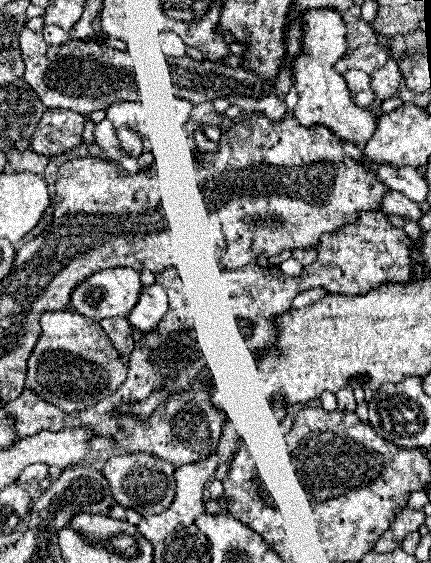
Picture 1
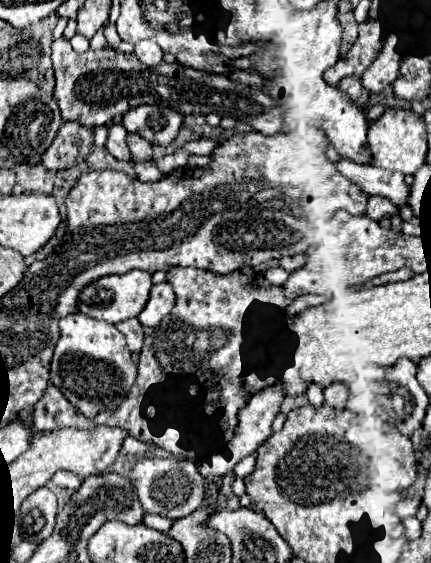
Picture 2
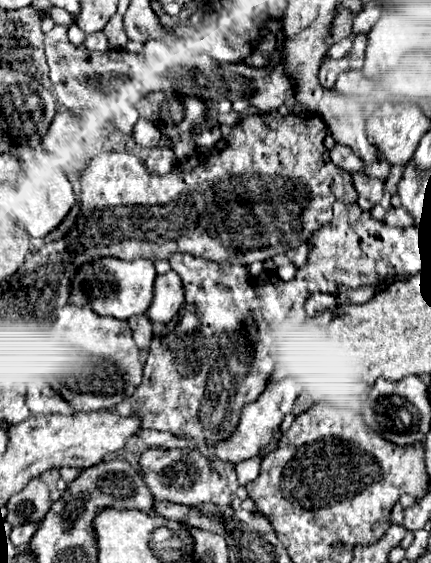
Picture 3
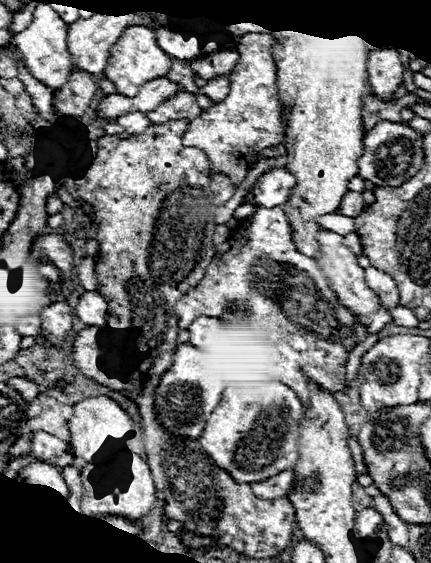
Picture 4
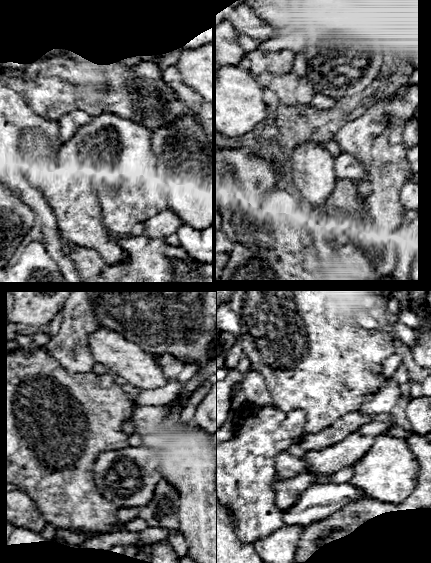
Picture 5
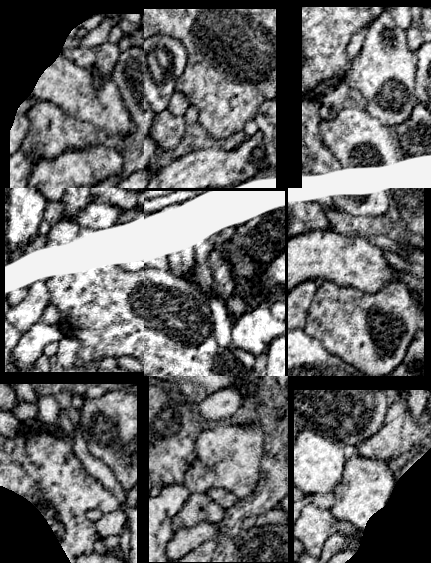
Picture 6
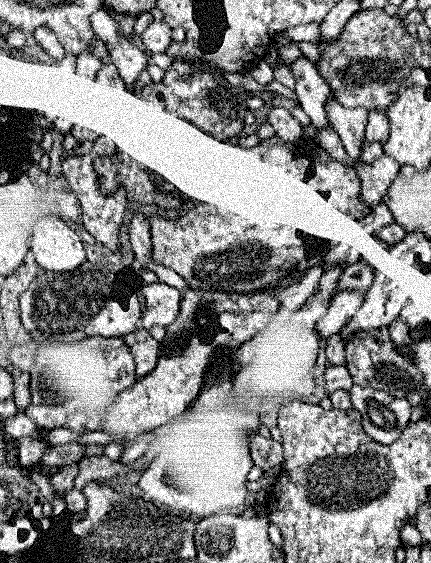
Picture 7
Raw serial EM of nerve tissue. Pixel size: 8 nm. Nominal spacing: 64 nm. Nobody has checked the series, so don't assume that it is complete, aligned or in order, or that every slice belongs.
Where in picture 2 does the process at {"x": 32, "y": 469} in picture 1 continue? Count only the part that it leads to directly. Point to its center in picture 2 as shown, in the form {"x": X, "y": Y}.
{"x": 68, "y": 480}

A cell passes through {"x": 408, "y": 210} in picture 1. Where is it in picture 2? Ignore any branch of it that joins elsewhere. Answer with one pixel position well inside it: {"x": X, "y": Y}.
{"x": 378, "y": 208}

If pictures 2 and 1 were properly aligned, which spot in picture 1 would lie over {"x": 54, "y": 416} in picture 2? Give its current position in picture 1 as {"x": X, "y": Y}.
{"x": 28, "y": 416}

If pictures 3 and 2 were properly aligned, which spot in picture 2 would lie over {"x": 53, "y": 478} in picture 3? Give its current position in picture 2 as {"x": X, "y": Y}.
{"x": 60, "y": 490}

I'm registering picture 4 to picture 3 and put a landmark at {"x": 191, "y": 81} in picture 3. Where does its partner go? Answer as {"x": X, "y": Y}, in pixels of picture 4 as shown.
{"x": 18, "y": 254}

